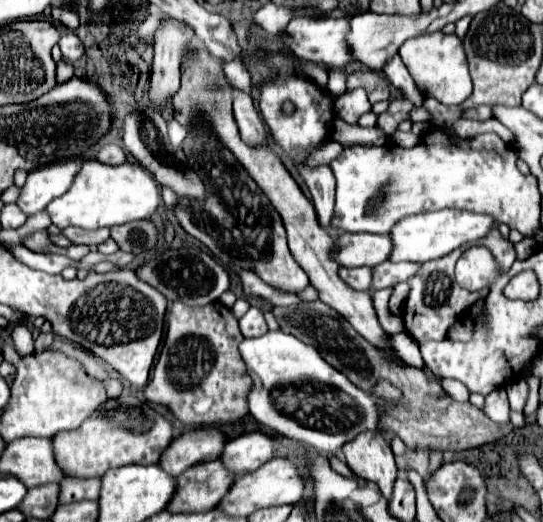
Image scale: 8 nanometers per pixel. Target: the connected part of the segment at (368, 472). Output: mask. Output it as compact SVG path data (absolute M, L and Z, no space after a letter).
M359 435L351 443L343 445L343 455L349 469L367 481L379 485L385 499L393 495L393 483L397 479L397 465L389 443L379 435Z

